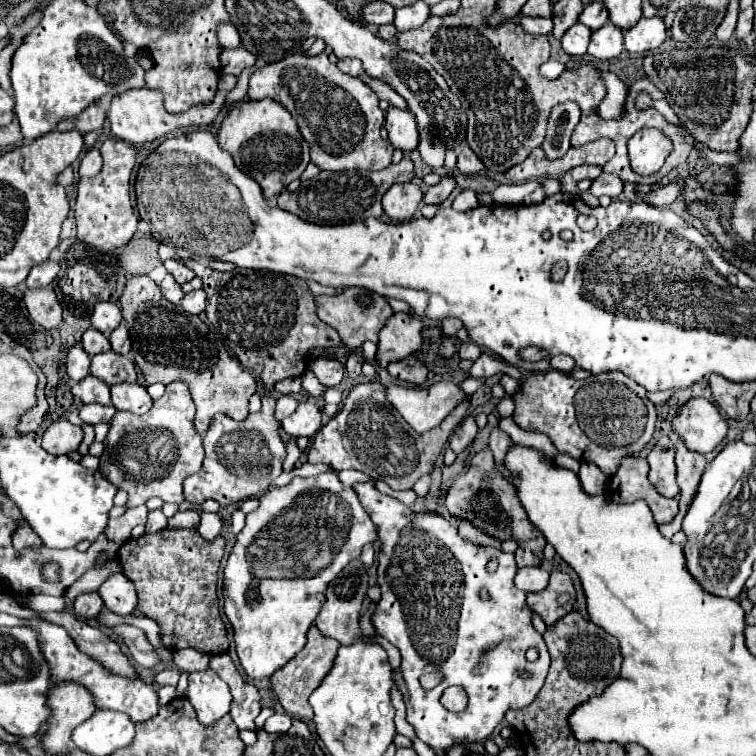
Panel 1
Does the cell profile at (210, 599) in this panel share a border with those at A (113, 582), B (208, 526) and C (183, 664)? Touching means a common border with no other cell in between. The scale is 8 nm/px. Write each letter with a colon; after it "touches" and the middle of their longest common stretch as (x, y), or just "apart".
A: touches (134, 588)
B: touches (204, 537)
C: touches (193, 647)

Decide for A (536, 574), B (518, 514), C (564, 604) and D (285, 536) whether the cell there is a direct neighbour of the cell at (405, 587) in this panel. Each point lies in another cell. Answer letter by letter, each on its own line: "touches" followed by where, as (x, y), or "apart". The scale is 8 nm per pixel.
A: touches (514, 582)
B: touches (515, 560)
C: touches (528, 604)
D: touches (366, 511)

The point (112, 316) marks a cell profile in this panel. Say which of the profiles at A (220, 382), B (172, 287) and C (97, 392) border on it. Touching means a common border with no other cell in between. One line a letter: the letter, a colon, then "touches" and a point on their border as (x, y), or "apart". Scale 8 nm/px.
A: touches (120, 311)
B: apart
C: apart

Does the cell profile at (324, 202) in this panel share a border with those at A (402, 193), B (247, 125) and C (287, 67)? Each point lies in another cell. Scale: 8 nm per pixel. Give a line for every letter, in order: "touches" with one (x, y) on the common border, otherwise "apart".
A: touches (388, 189)
B: touches (279, 193)
C: touches (356, 170)

